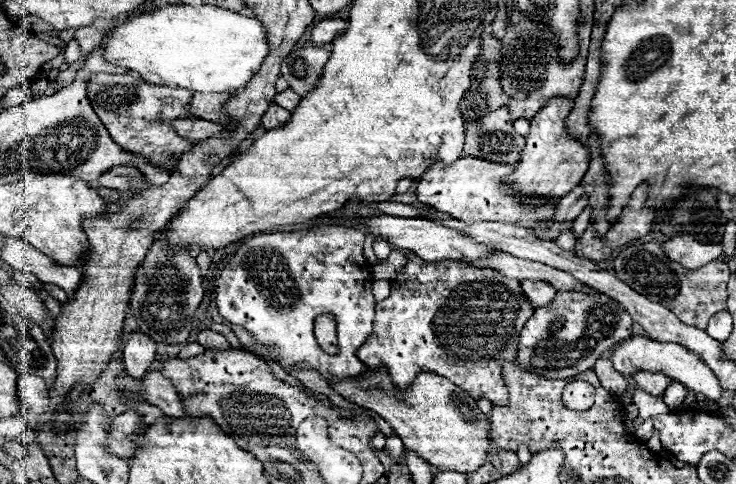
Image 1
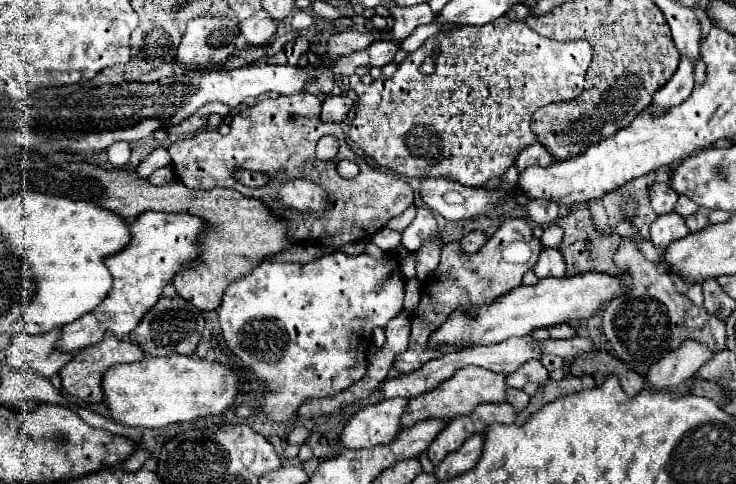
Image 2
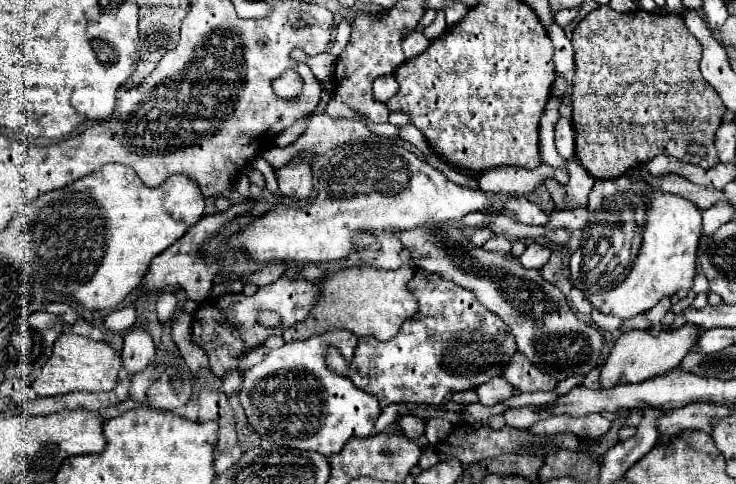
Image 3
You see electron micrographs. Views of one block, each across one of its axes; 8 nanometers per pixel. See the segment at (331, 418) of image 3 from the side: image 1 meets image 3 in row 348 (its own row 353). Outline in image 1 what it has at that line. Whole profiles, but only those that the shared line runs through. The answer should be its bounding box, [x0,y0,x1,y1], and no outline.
[218,226,374,384]

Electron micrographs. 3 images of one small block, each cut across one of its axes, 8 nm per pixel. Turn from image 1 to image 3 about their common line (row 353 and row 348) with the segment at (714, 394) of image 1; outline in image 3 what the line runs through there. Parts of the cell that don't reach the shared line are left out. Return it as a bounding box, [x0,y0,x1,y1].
[600,324,698,388]

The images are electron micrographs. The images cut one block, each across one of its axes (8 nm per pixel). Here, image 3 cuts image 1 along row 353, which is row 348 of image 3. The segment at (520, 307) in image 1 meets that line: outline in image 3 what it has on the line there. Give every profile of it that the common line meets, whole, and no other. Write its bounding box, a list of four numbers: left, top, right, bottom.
[346,268,518,408]

